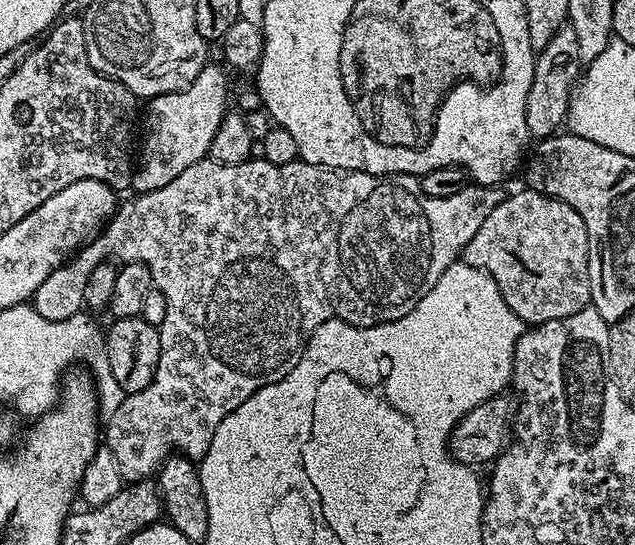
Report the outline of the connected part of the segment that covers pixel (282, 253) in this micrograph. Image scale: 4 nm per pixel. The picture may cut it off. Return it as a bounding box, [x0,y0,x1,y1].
[30,159,506,483]

